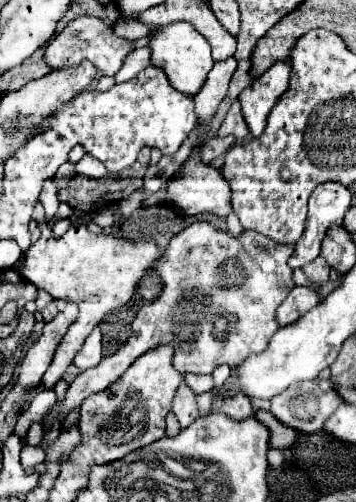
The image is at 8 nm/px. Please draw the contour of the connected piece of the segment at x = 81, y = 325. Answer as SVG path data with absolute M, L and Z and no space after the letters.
M85 224L71 226L69 232L61 238L55 238L49 228L43 228L43 236L29 248L29 256L25 254L19 274L37 288L49 292L53 298L73 300L79 304L79 316L69 326L53 356L51 366L43 376L45 390L53 390L55 382L61 380L63 372L73 362L75 354L81 350L85 338L91 334L93 326L101 322L113 308L119 308L121 304L129 302L143 272L149 270L159 258L161 252L157 252L155 242L135 244L127 238L117 238L113 234L95 234L87 230Z

